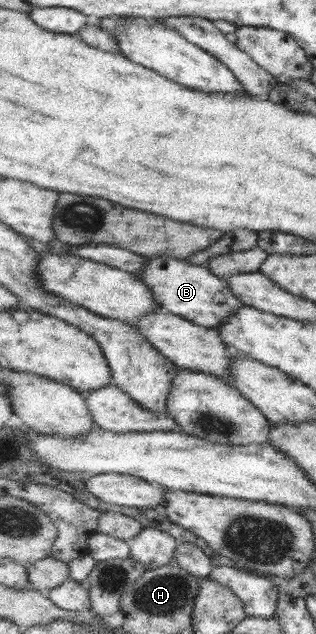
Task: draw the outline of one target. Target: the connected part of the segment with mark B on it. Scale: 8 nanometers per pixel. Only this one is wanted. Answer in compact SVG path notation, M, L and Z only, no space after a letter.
M175 256L152 257L144 274L138 277L153 290L155 299L163 310L208 328L218 328L239 308L246 306L234 296L225 277L212 273L208 266L190 264L187 260L179 260Z

